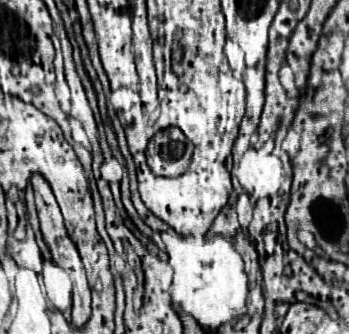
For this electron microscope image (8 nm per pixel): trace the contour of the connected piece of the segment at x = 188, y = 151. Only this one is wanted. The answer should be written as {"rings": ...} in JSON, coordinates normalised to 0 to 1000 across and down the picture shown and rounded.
{"rings":[[[481,380],[453,392],[418,446],[424,500],[441,524],[464,530],[510,530],[521,524],[550,470],[556,434],[533,416],[533,404],[510,380]]]}

